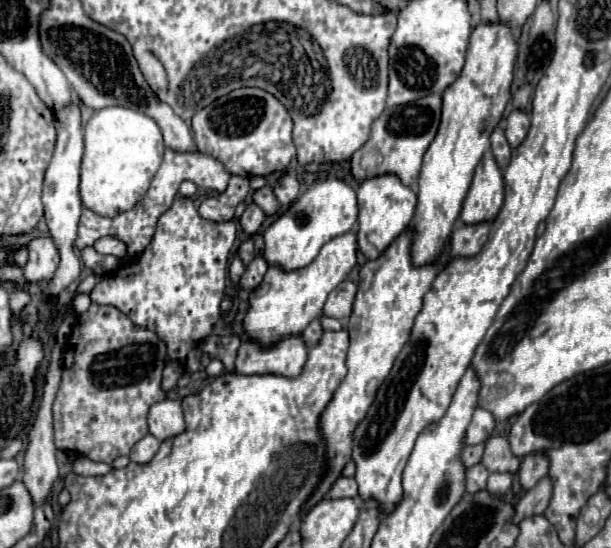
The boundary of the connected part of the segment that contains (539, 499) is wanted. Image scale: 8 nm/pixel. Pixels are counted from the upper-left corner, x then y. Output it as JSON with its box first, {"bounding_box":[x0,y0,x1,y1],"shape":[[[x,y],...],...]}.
{"bounding_box":[512,477,552,525],"shape":[[[544,477],[532,491],[518,497],[516,507],[514,507],[514,515],[512,515],[512,523],[518,525],[518,521],[522,521],[526,517],[542,515],[548,507],[550,495],[552,495],[552,481],[548,477]]]}

